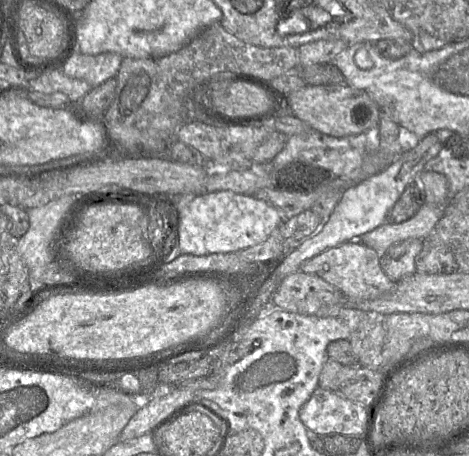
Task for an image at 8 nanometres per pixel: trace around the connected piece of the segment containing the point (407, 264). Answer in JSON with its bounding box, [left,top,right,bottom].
[381,238,425,282]

